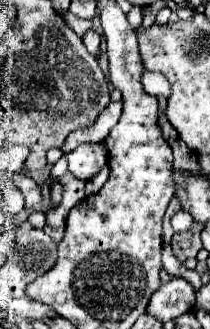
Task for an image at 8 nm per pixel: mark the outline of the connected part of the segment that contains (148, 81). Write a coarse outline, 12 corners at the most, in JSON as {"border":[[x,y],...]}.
{"border":[[147,72],[143,86],[153,96],[171,94],[171,84],[159,72]]}

